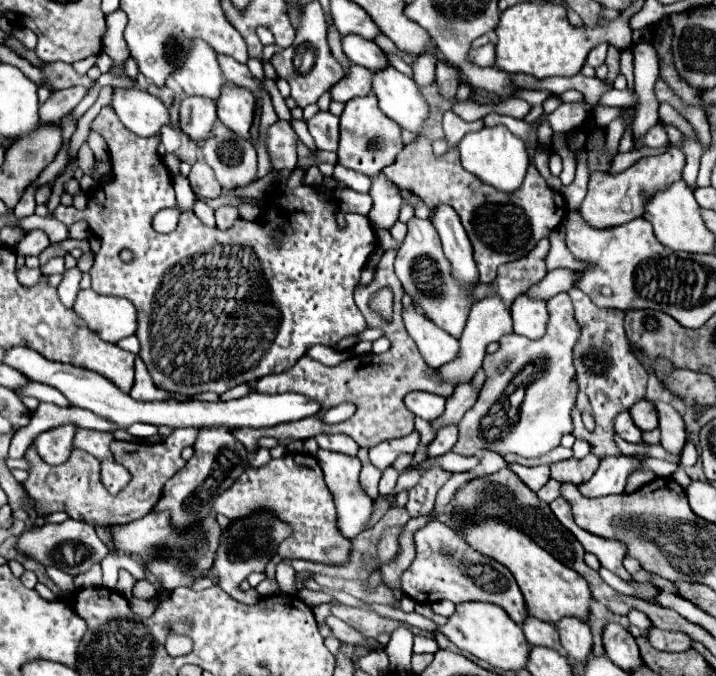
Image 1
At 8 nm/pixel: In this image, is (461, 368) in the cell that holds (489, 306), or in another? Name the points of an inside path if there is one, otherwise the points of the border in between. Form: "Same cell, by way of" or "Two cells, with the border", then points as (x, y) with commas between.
Same cell, by way of (472, 337)

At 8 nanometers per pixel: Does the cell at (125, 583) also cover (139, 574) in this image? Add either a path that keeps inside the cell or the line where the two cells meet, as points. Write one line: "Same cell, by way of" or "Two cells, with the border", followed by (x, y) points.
Two cells, with the border (115, 589), (118, 580), (118, 573), (121, 570), (127, 570), (128, 572), (130, 572), (130, 574), (132, 574), (136, 581)

